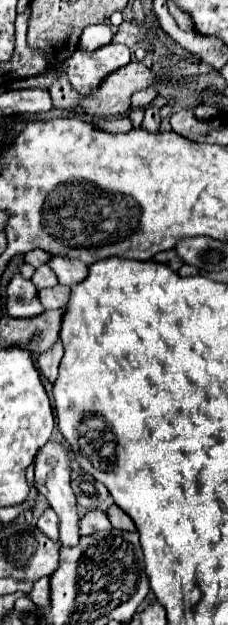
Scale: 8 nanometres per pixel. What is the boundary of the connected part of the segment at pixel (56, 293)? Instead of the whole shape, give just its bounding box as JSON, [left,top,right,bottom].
[40,285,70,309]

